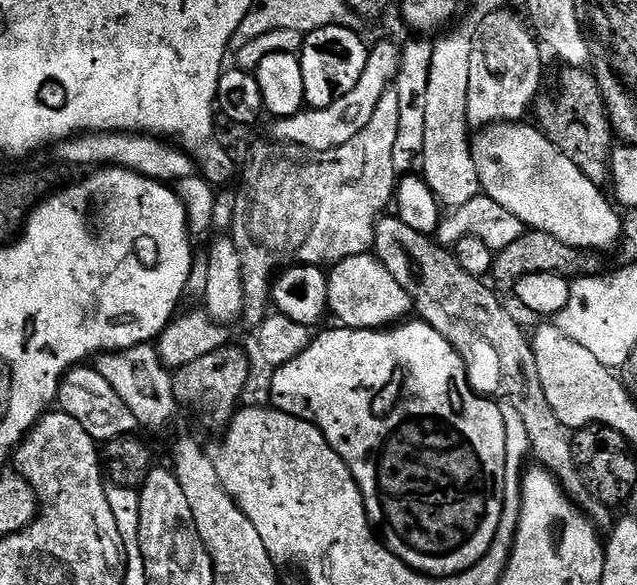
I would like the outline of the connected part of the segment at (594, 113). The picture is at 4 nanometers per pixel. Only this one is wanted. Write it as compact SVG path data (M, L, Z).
M565 67L561 70L563 70L561 78L557 81L557 97L549 97L546 101L541 99L536 102L536 124L548 141L559 151L563 151L563 155L567 155L567 159L571 159L571 163L575 163L575 167L579 167L579 171L583 171L583 175L587 175L587 179L591 179L596 185L604 186L611 177L610 161L615 148L615 134L613 126L609 123L609 111L605 108L605 100L592 72L586 68Z

